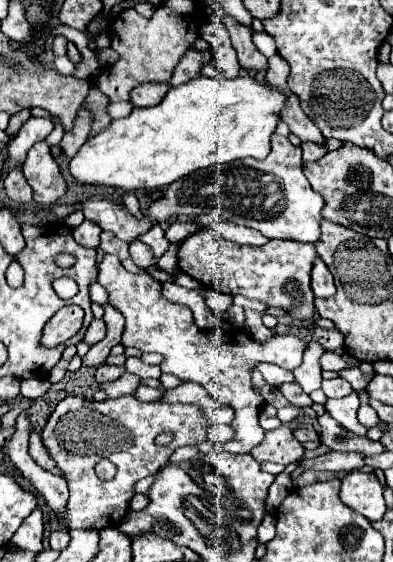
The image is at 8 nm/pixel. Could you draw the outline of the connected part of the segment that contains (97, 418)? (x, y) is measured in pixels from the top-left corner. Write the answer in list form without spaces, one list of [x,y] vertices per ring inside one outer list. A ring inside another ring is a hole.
[[[122,395],[106,401],[90,401],[84,397],[62,399],[42,429],[42,443],[48,449],[48,455],[56,461],[56,467],[62,471],[70,489],[66,509],[54,515],[58,525],[68,531],[100,531],[104,527],[118,527],[126,519],[136,481],[162,469],[178,447],[198,447],[200,443],[208,441],[208,427],[210,421],[196,405],[166,401],[144,403],[134,395]],[[162,431],[172,431],[174,441],[166,447],[156,447],[154,439]],[[100,459],[116,463],[118,475],[112,481],[100,481],[96,477],[94,465]]]

